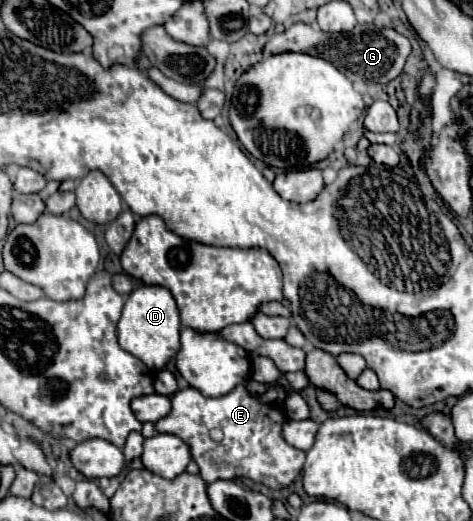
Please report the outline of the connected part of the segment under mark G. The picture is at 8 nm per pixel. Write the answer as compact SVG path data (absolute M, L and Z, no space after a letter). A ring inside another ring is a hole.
M357 24L351 32L337 34L325 34L319 28L311 26L291 26L285 32L275 34L267 42L267 52L305 52L311 56L319 56L335 64L335 68L341 70L351 82L363 84L387 84L401 72L397 68L397 46L391 40L387 40L379 30L373 32L373 28L367 24Z

